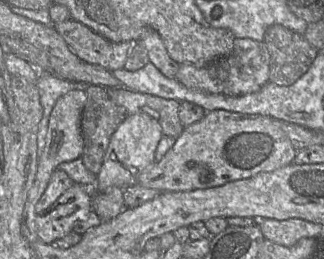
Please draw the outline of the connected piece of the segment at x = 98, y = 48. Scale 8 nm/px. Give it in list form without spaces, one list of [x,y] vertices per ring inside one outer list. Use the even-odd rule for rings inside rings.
[[[71,18],[54,24],[68,47],[81,60],[109,71],[124,68],[134,42],[112,42]]]

